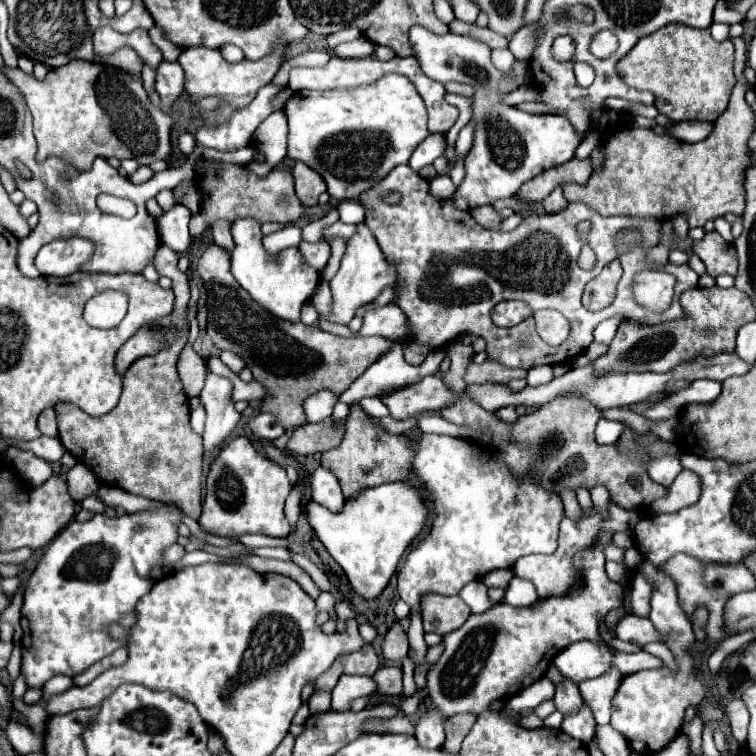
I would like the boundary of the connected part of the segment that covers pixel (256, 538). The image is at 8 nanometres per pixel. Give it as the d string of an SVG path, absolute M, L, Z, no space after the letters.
M240 535L238 539L246 547L288 547L288 539L276 539L266 535Z

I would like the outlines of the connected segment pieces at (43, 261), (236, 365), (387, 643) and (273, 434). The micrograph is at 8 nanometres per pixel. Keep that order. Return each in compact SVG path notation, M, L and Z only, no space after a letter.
M58 239L54 243L48 243L40 249L36 255L36 269L42 275L70 275L80 271L86 261L94 251L94 245L84 239Z
M222 351L222 353L220 353L220 359L236 374L239 374L246 365L238 355L234 355L234 353L230 353L230 351Z
M394 623L390 627L390 631L386 633L384 643L382 643L382 651L384 651L384 657L392 659L392 661L404 659L408 655L408 637L406 637L400 623Z
M258 413L256 417L252 417L250 431L256 439L262 439L262 441L274 441L284 433L282 425L278 425L274 415L270 413Z

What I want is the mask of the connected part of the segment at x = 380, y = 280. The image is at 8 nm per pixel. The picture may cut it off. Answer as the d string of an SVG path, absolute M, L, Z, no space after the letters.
M358 223L356 225L356 233L348 239L346 243L346 253L342 257L342 267L336 273L336 277L330 281L332 287L332 295L334 295L334 305L330 315L320 317L320 319L328 319L334 323L342 323L348 325L350 319L354 317L356 309L374 301L378 297L378 293L386 287L394 283L394 269L392 265L384 259L382 251L378 249L378 243L374 239L374 235L370 233L370 229L366 227L366 223Z

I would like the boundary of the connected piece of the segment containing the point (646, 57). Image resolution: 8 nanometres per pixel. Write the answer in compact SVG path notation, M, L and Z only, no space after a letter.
M680 23L666 25L656 33L642 37L630 53L618 61L618 75L630 87L640 91L650 91L656 97L656 107L662 115L668 115L672 121L714 121L728 107L732 87L736 83L734 77L734 45L732 41L718 43L712 39L710 29L692 29Z

